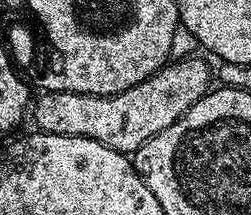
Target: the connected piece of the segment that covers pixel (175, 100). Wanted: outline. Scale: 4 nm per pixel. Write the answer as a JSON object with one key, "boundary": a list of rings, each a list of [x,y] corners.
{"boundary":[[[197,58],[173,60],[153,76],[114,96],[42,91],[31,108],[36,127],[47,134],[91,138],[116,152],[132,154],[155,134],[167,130],[210,91],[209,68]]]}

